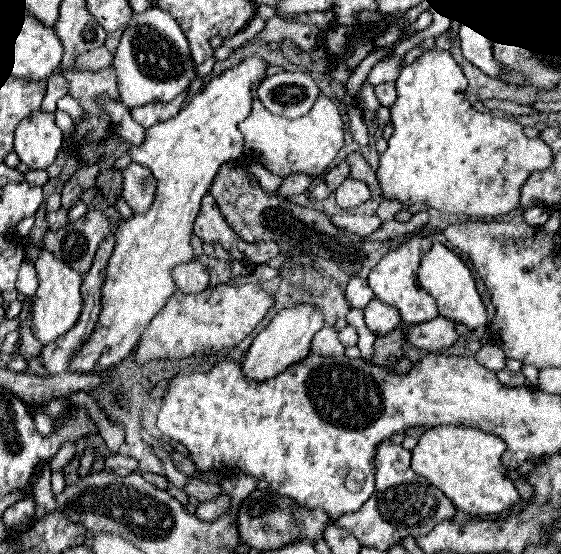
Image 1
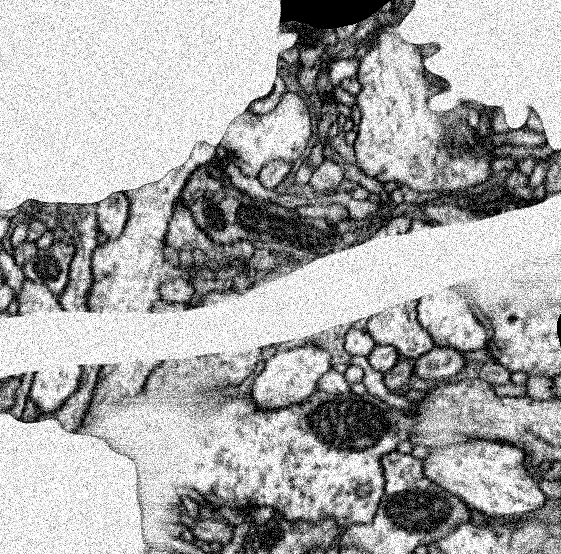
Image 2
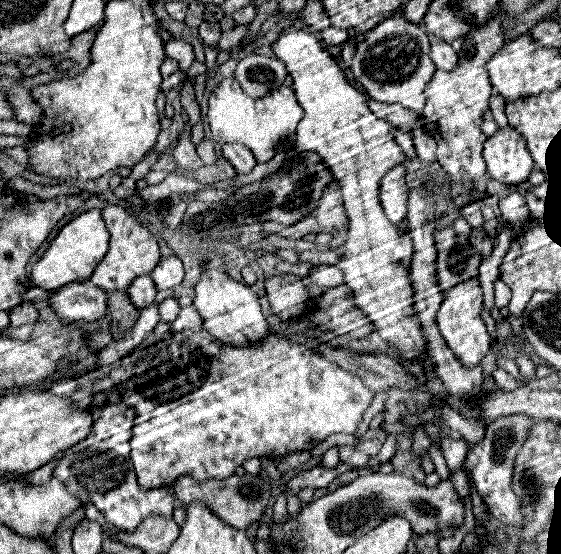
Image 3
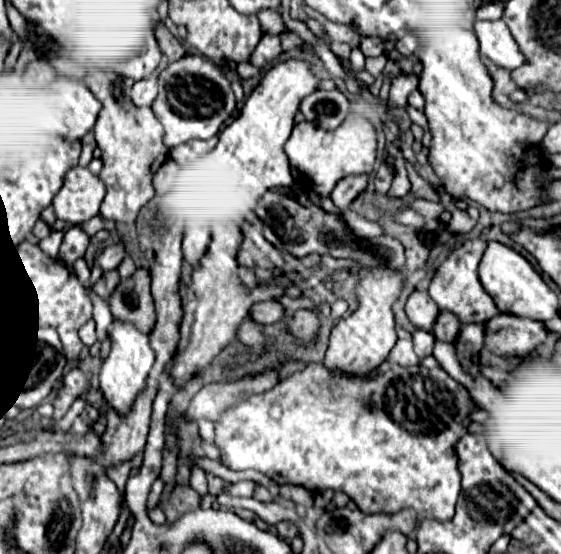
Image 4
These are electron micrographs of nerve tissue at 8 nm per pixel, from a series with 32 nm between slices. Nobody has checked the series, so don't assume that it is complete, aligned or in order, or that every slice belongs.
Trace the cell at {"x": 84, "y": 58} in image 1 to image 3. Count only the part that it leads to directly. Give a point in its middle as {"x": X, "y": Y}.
{"x": 441, "y": 55}

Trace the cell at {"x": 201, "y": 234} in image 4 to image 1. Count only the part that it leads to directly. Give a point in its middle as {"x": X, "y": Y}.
{"x": 139, "y": 186}

